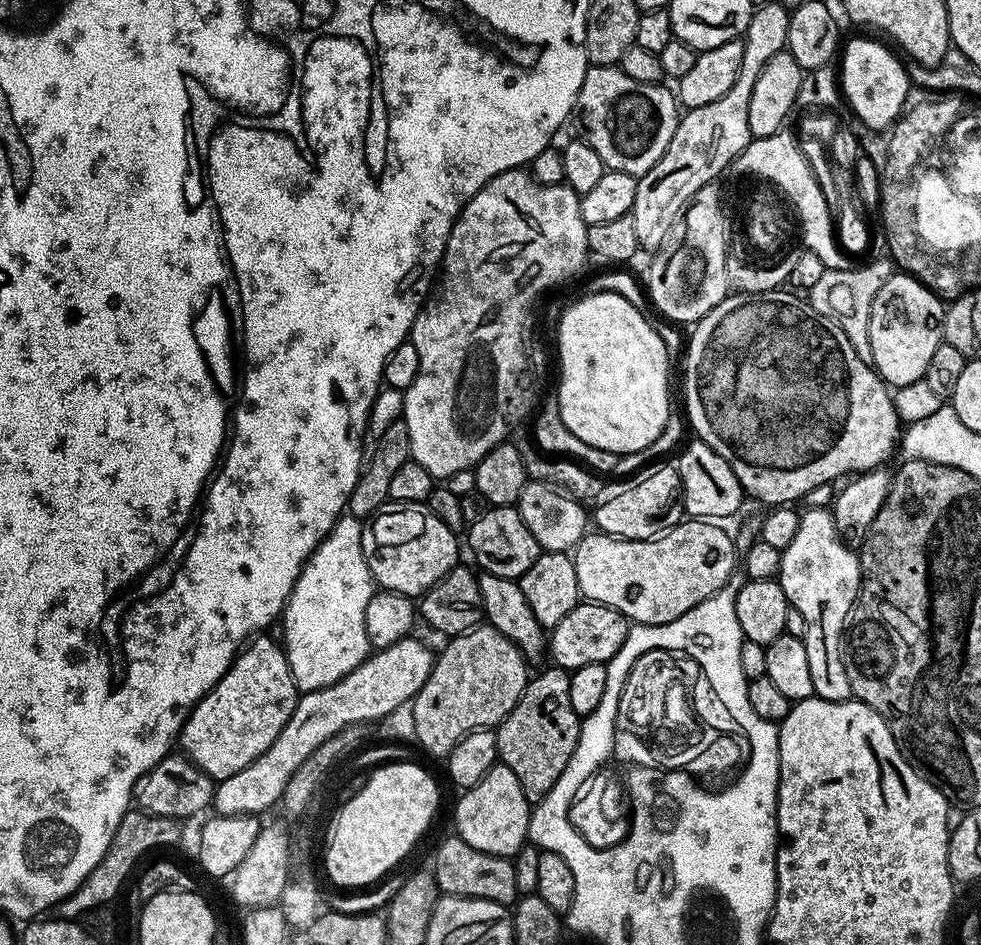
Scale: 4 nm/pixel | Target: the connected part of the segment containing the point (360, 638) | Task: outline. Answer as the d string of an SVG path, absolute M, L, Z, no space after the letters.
M341 515L336 525L329 530L327 538L312 551L305 562L296 585L292 587L288 603L284 606L282 647L288 656L288 665L296 687L301 693L313 692L338 682L370 655L366 638L366 602L370 602L372 597L374 581L366 562L366 554L362 550L363 529L361 517Z

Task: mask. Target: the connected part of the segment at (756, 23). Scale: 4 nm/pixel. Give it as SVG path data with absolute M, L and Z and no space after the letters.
M782 2L764 4L761 8L760 5L753 7L748 28L742 37L744 42L742 66L738 66L738 78L734 78L734 86L730 86L730 90L726 90L722 98L714 102L706 102L706 106L687 109L681 115L678 126L674 130L674 138L670 138L670 146L666 146L666 154L658 158L658 162L645 176L637 179L634 206L630 215L634 218L634 231L638 233L638 242L645 253L648 251L648 254L652 254L660 250L664 239L668 236L668 231L675 226L676 219L682 216L690 202L695 201L698 190L702 190L702 186L713 183L717 178L723 177L732 161L743 154L747 144L752 143L754 138L750 134L748 125L750 94L754 94L754 82L758 82L758 74L762 74L762 66L766 66L766 62L774 58L774 54L785 51L791 17L790 9Z

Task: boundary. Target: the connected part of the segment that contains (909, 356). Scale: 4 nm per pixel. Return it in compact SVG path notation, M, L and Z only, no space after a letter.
M893 274L878 290L869 312L869 340L872 367L885 384L897 390L923 380L930 357L944 343L945 307L941 297L907 274Z

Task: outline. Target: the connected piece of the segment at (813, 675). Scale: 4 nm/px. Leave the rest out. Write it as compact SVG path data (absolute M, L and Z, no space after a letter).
M808 508L800 512L798 534L794 534L790 546L786 546L780 554L778 579L790 607L798 610L806 622L802 639L806 646L806 658L810 661L810 682L814 682L815 695L830 702L853 699L850 678L846 678L842 637L846 631L848 613L860 594L860 558L836 533L836 523L828 508Z

